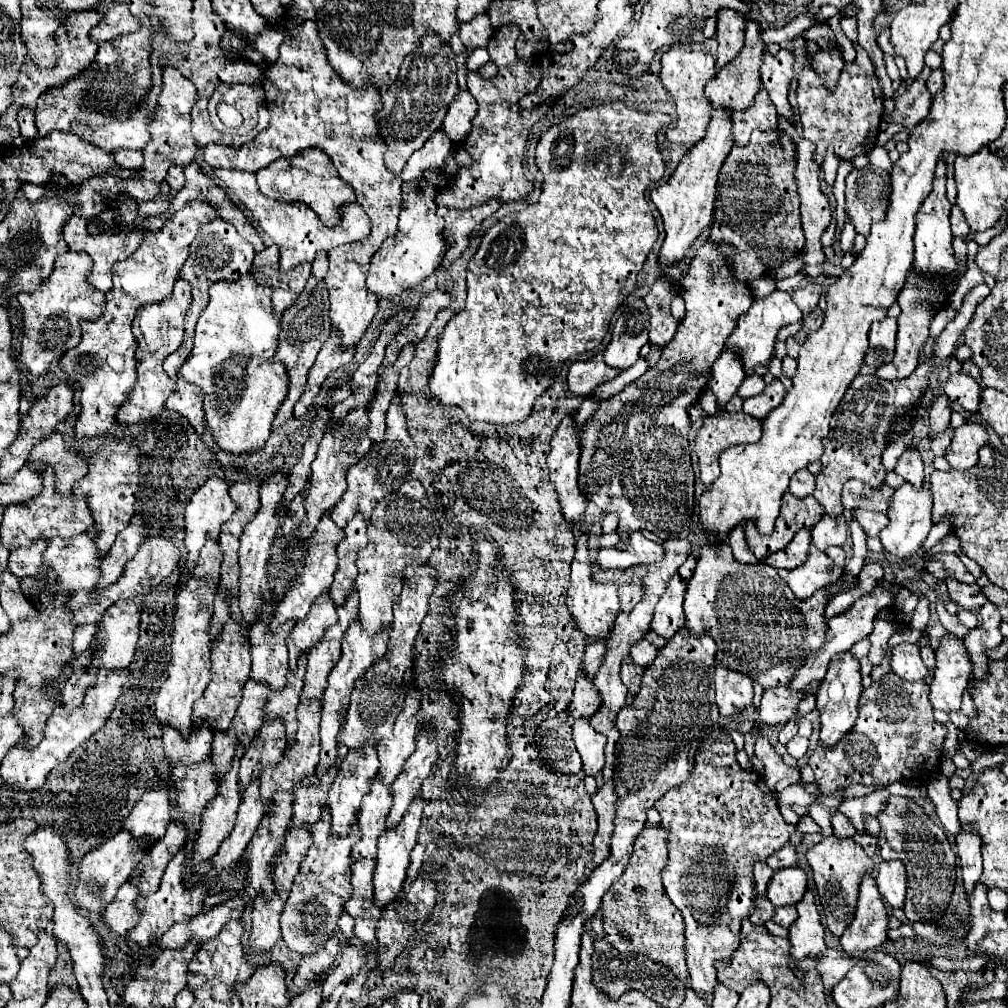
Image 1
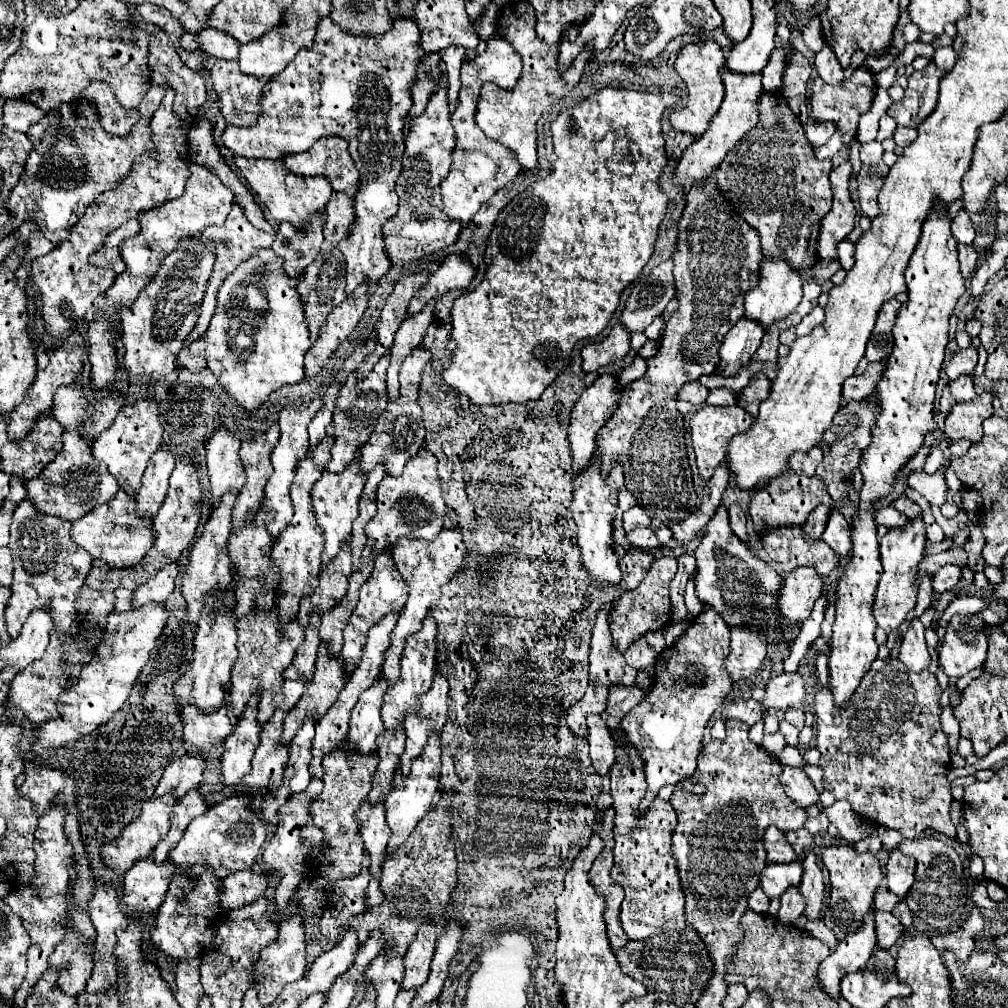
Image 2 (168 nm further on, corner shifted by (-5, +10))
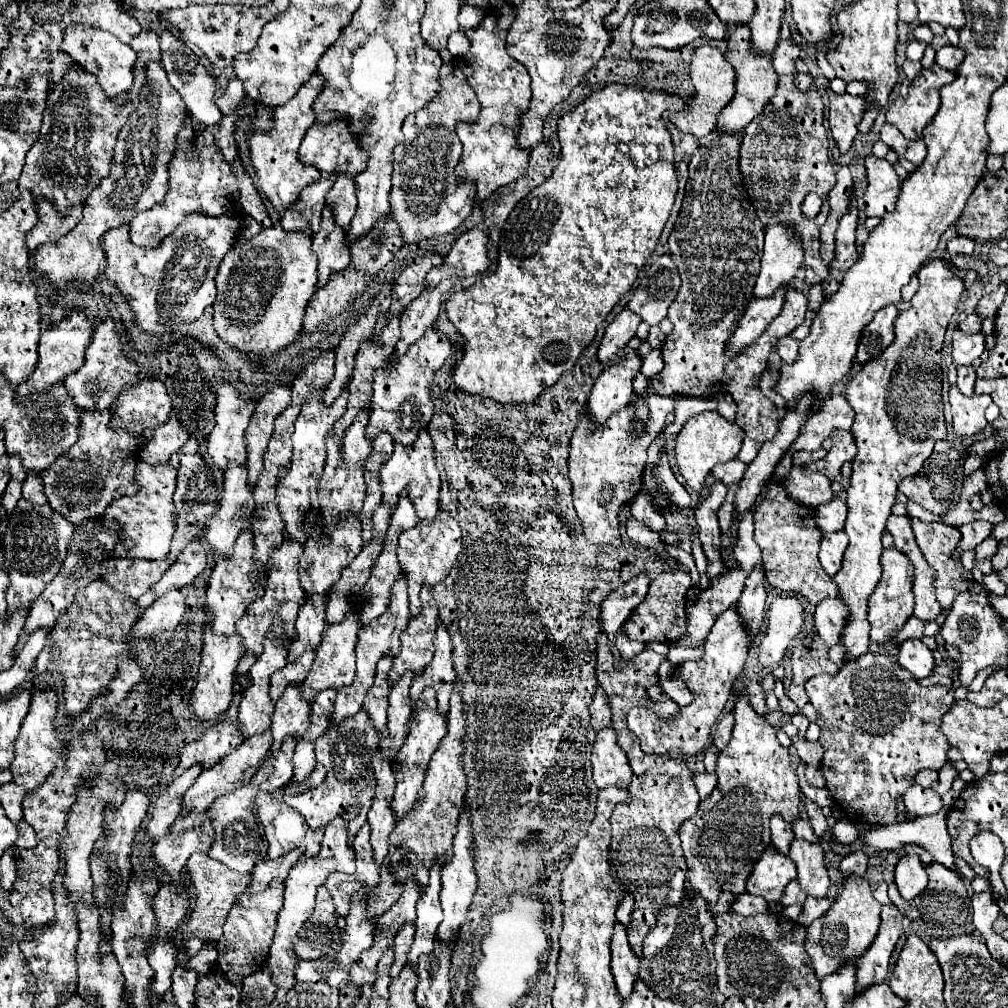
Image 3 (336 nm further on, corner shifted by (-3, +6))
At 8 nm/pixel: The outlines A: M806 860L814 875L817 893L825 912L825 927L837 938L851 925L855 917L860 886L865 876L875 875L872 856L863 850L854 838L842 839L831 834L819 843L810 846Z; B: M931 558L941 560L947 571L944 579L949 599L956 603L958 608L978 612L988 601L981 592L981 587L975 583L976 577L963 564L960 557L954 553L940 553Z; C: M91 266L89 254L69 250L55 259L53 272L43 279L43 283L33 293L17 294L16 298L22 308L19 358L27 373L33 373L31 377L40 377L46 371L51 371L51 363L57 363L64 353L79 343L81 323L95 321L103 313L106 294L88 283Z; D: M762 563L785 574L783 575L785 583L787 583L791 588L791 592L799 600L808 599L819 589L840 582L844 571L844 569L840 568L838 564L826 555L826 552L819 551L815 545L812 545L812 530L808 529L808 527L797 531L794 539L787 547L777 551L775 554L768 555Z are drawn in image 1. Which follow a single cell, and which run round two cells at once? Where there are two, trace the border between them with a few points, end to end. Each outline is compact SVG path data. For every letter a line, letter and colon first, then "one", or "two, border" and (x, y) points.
A: one
B: two, border (947, 576), (952, 576), (959, 581), (974, 583)
C: one
D: two, border (811, 543), (806, 558), (798, 566), (784, 573)

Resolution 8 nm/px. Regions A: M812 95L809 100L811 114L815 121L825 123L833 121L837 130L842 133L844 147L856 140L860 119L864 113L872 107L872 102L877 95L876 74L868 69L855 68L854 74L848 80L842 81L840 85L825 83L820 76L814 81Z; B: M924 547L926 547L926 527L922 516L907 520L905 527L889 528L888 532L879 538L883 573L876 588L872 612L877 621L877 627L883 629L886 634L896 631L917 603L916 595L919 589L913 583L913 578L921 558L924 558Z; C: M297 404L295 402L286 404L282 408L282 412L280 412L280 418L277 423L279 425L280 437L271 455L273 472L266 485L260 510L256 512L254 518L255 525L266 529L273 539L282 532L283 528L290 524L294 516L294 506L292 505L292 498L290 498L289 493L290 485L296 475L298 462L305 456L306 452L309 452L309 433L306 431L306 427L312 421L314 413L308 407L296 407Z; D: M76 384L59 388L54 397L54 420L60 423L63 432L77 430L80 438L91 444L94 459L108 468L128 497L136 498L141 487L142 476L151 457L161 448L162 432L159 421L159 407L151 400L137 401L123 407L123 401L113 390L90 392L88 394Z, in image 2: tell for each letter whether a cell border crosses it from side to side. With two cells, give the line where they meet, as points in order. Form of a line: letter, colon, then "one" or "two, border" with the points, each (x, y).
A: one
B: one
C: one
D: two, border (122, 406), (111, 425), (93, 441), (93, 444)

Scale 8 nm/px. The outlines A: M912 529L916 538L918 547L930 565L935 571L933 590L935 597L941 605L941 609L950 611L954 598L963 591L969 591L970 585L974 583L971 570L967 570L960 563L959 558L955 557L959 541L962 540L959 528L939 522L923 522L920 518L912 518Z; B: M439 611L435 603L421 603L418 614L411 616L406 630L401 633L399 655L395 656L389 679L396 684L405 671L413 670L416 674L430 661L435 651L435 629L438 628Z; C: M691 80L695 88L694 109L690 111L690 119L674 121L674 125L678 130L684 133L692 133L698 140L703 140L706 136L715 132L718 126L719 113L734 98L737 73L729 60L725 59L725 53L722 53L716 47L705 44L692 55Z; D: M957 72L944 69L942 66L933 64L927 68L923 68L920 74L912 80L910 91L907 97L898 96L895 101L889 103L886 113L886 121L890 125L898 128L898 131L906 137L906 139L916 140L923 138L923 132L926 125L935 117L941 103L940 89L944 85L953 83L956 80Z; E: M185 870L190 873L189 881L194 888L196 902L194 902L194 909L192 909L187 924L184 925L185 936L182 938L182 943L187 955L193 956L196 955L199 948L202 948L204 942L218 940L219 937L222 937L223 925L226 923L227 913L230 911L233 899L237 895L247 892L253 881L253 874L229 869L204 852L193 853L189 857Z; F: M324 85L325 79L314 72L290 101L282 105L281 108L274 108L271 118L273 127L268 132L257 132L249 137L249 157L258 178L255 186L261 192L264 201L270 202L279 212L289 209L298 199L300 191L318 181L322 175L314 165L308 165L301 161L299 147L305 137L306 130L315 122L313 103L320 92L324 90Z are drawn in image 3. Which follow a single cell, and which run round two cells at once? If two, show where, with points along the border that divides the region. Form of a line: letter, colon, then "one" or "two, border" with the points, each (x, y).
A: one
B: one
C: one
D: one
E: one
F: one

